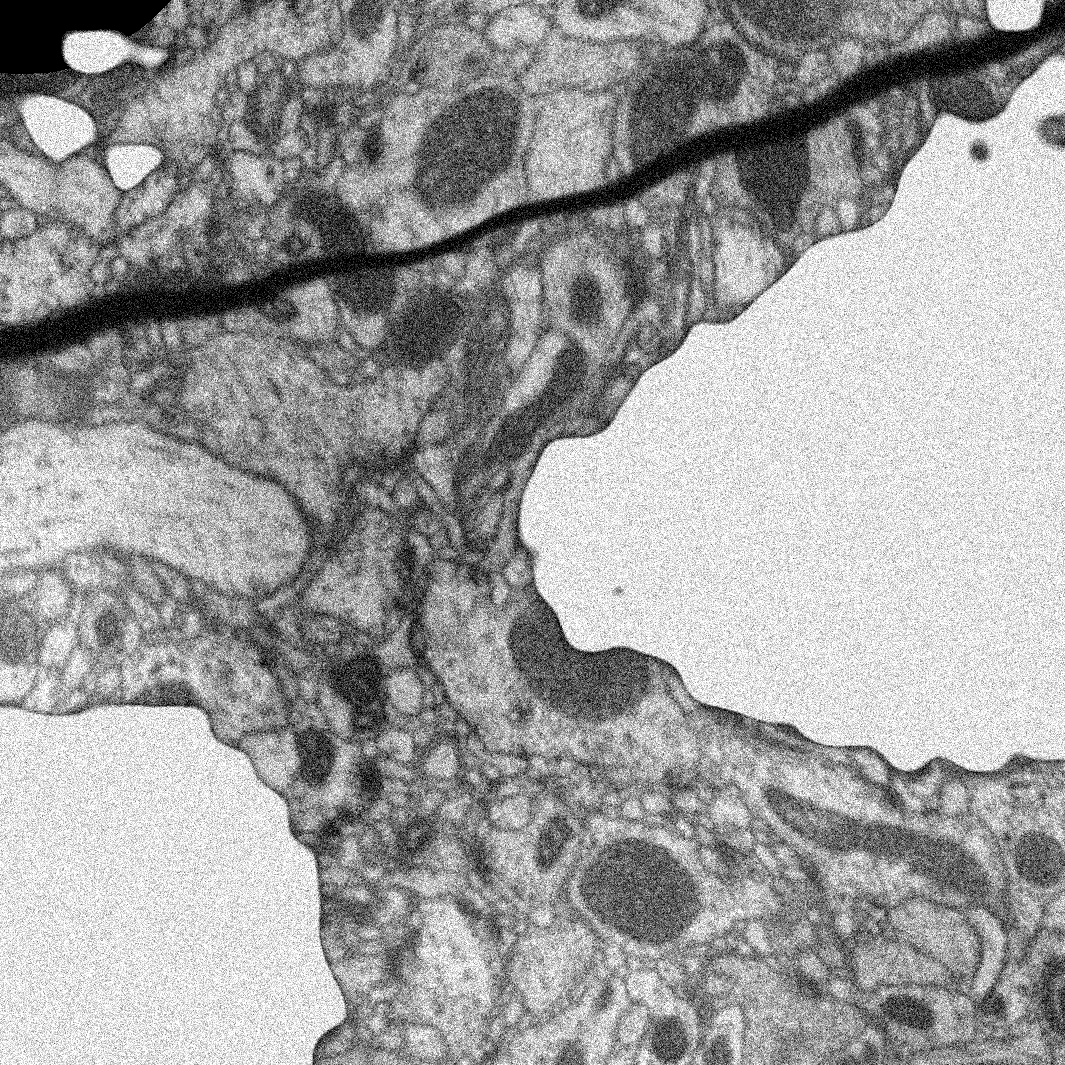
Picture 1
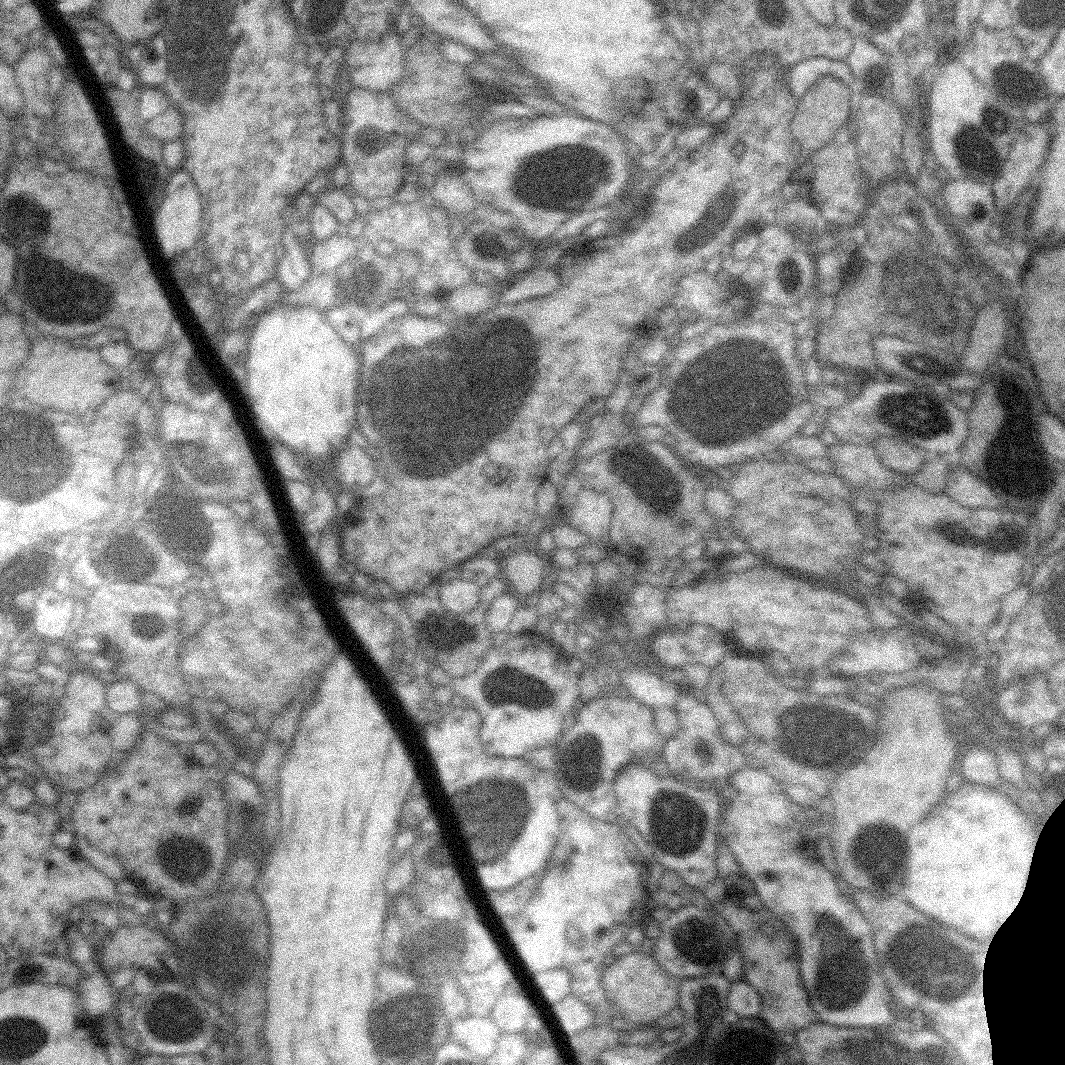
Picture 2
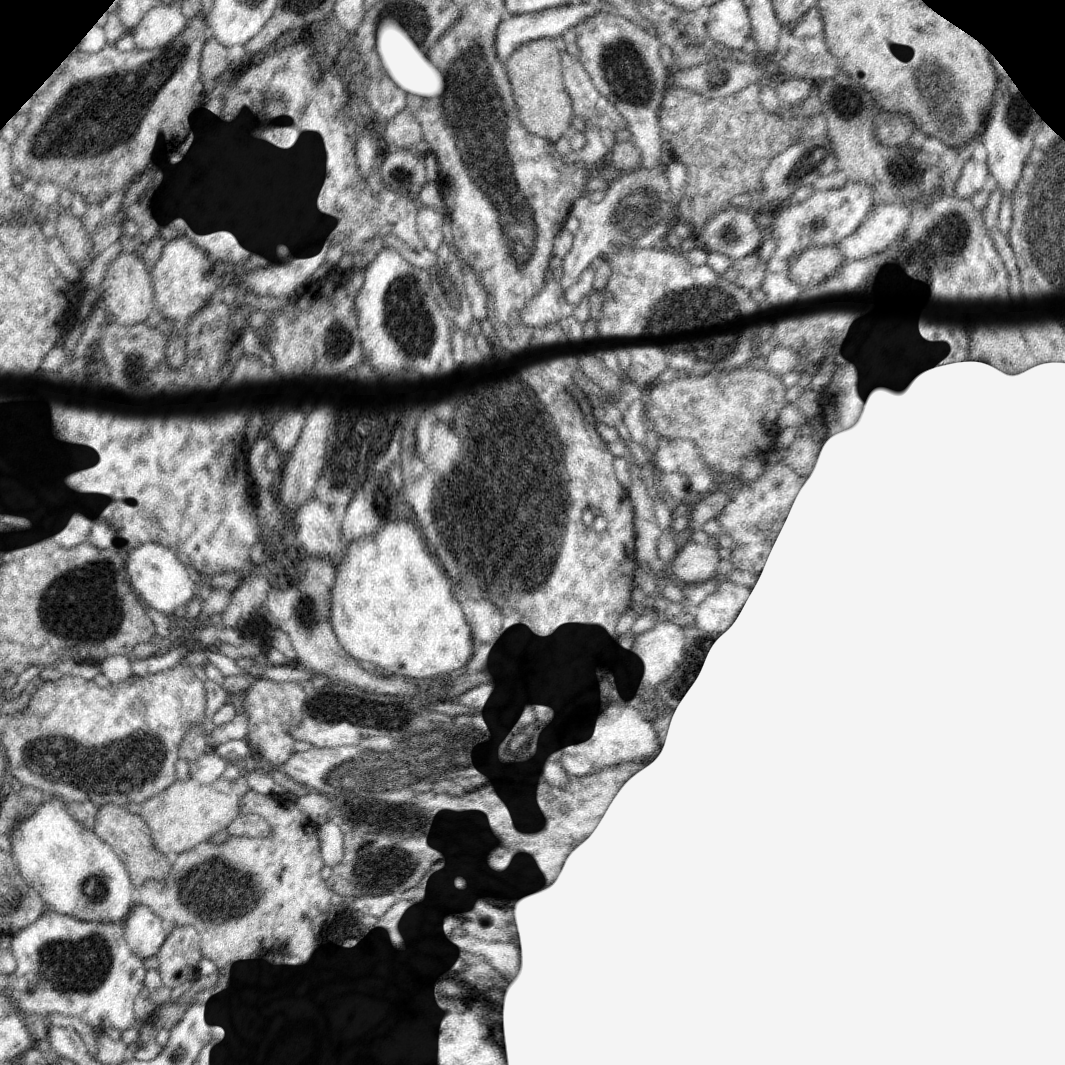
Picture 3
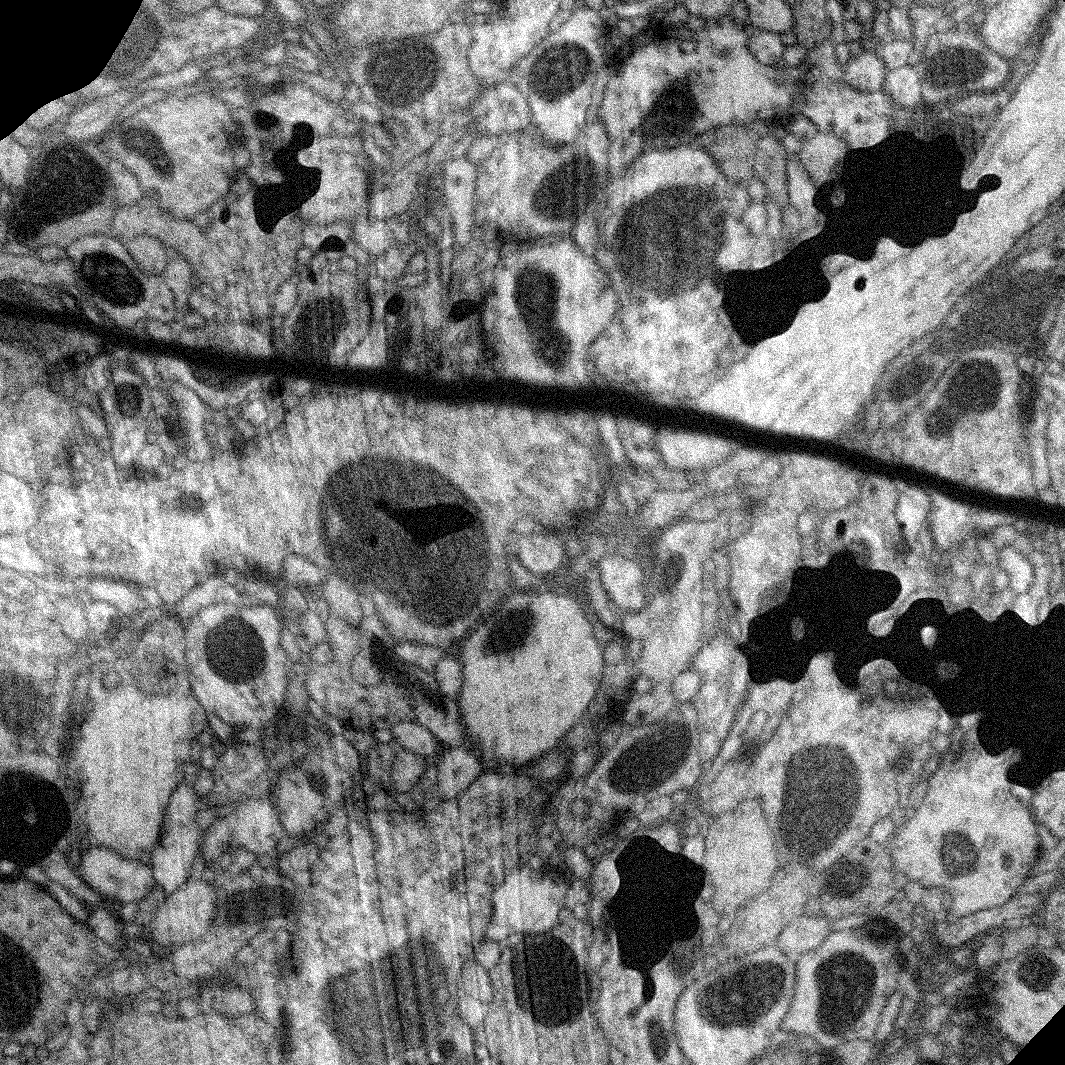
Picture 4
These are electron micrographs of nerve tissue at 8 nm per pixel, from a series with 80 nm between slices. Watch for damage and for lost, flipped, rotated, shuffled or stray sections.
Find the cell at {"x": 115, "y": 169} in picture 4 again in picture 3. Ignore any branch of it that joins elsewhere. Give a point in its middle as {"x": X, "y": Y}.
{"x": 883, "y": 227}

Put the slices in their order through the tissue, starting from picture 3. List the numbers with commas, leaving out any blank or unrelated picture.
3, 1, 2, 4

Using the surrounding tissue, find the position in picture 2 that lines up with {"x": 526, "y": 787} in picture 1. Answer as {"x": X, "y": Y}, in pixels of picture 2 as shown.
{"x": 572, "y": 483}

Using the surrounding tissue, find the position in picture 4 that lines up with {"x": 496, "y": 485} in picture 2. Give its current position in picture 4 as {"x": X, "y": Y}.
{"x": 417, "y": 409}

